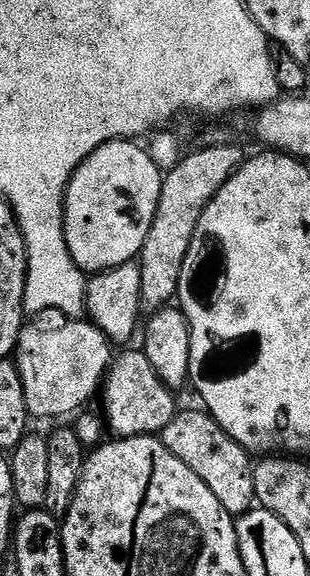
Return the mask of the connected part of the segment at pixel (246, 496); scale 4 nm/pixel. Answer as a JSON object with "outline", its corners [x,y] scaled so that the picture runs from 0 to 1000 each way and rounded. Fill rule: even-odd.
{"outline":[[[574,714],[548,736],[513,752],[513,762],[706,865],[719,885],[732,885],[755,899],[803,887],[823,875],[823,837],[816,835],[819,800],[784,774],[726,752],[706,733],[690,729],[671,714]],[[806,797],[806,799],[803,799]]]}

